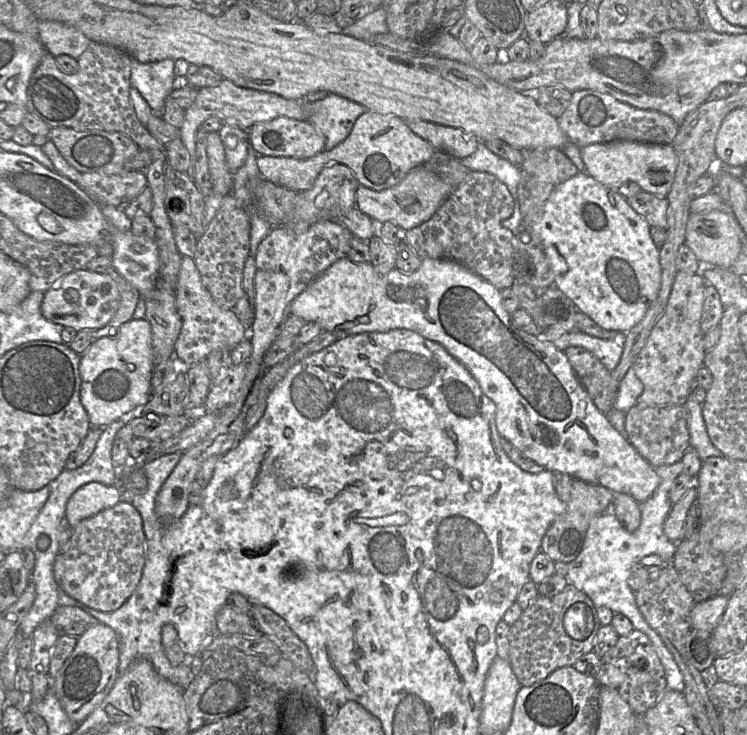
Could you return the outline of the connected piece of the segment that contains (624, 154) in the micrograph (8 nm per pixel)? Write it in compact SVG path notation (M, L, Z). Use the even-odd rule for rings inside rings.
M630 140L600 142L580 148L585 172L609 189L618 189L627 181L636 182L641 191L660 192L657 197L666 197L672 187L677 169L677 156L671 144L654 144Z

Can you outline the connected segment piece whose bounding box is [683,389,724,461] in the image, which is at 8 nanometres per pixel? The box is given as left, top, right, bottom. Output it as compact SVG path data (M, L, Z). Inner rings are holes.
M694 389L683 406L689 416L690 449L695 449L702 461L713 456L724 456L709 438L702 414L703 404L694 399Z

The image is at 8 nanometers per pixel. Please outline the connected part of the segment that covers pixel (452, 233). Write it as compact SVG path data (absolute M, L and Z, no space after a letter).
M470 171L429 220L404 232L404 241L420 258L451 260L465 266L499 290L510 288L515 279L513 272L515 233L503 227L501 222L509 218L513 210L513 197L502 181L488 172Z

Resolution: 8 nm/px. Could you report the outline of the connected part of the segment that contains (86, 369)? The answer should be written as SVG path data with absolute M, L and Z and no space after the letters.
M131 319L121 324L114 335L94 341L81 355L80 401L92 427L106 427L124 414L143 408L152 395L152 330L145 319Z

